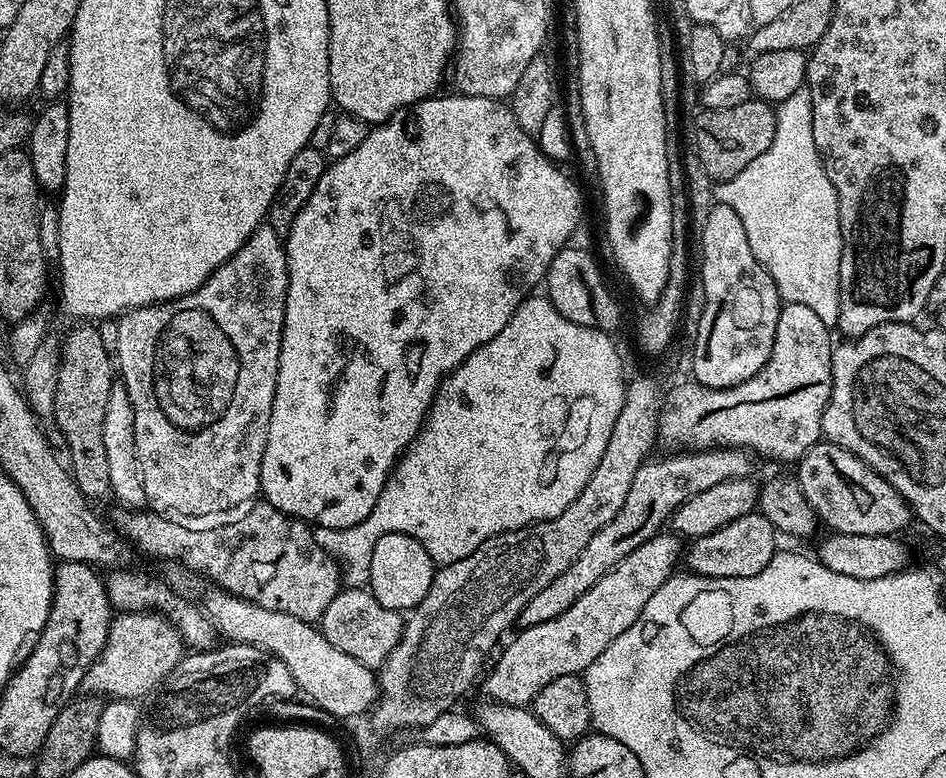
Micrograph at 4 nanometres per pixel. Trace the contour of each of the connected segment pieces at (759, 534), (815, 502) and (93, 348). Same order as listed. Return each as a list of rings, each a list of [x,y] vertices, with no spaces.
[[[759,510],[746,513],[736,521],[730,521],[713,533],[697,536],[691,541],[692,549],[687,549],[686,564],[698,576],[714,578],[750,578],[757,576],[777,554],[778,533],[776,528]]]
[[[817,442],[805,456],[800,457],[798,467],[802,494],[816,511],[817,517],[823,523],[825,520],[835,533],[845,532],[851,536],[896,536],[908,523],[913,523],[913,510],[904,501],[902,494],[898,494],[898,490],[894,490],[894,486],[886,482],[884,476],[878,475],[870,465],[862,463],[857,456],[850,454],[839,444]]]
[[[80,327],[84,328],[74,329],[60,348],[60,369],[56,371],[54,385],[54,424],[60,427],[68,443],[67,459],[76,485],[84,491],[85,496],[95,498],[110,489],[106,445],[102,442],[102,422],[106,418],[106,402],[114,383],[114,364],[109,349],[108,352],[104,349],[103,338],[92,329],[95,327]]]

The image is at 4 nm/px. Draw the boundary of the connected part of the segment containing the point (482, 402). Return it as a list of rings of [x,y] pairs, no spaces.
[[[533,294],[527,300],[523,300],[518,310],[514,310],[510,322],[506,322],[506,326],[502,326],[502,330],[498,330],[498,334],[494,334],[490,342],[478,346],[478,350],[474,350],[453,372],[448,373],[441,380],[436,390],[436,397],[432,399],[432,407],[428,410],[428,417],[420,427],[420,433],[397,460],[395,468],[384,481],[382,494],[378,494],[378,502],[374,502],[374,508],[370,510],[368,517],[360,524],[349,528],[317,527],[315,529],[314,535],[317,542],[339,564],[343,583],[350,588],[364,588],[368,584],[371,555],[374,554],[375,543],[386,534],[397,532],[409,535],[425,547],[433,562],[443,566],[466,558],[482,542],[486,542],[491,536],[496,536],[500,532],[514,532],[518,528],[526,527],[527,524],[558,518],[558,514],[562,514],[566,506],[573,504],[582,494],[586,484],[590,482],[606,450],[606,444],[610,442],[614,424],[618,422],[618,414],[624,405],[626,375],[624,376],[624,368],[620,365],[620,356],[612,345],[612,339],[613,337],[607,332],[575,324],[570,322],[570,318],[562,318],[562,314],[558,314],[555,306],[543,295]]]

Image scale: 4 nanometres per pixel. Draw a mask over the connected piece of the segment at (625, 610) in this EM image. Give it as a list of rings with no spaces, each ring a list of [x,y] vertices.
[[[675,534],[664,535],[652,536],[642,546],[638,546],[633,552],[626,554],[626,558],[622,558],[622,562],[618,562],[618,566],[614,566],[614,570],[610,570],[610,574],[602,577],[582,598],[578,598],[578,602],[574,602],[574,606],[570,606],[570,610],[558,614],[558,618],[550,618],[550,622],[538,622],[538,626],[523,627],[508,645],[505,643],[503,645],[504,653],[500,657],[498,657],[499,655],[495,657],[497,660],[496,665],[492,668],[492,673],[488,677],[486,677],[487,675],[483,677],[483,680],[485,679],[484,692],[488,695],[485,697],[497,704],[513,704],[522,708],[531,705],[539,691],[556,678],[563,675],[583,674],[592,665],[594,658],[598,658],[598,654],[602,654],[602,650],[606,650],[606,646],[610,646],[610,642],[614,642],[614,638],[618,638],[618,634],[622,634],[626,630],[630,630],[630,626],[634,626],[634,622],[646,606],[646,602],[650,602],[650,598],[654,598],[656,591],[667,580],[671,580],[677,571],[676,563],[679,560],[681,563],[682,560],[681,537]]]

